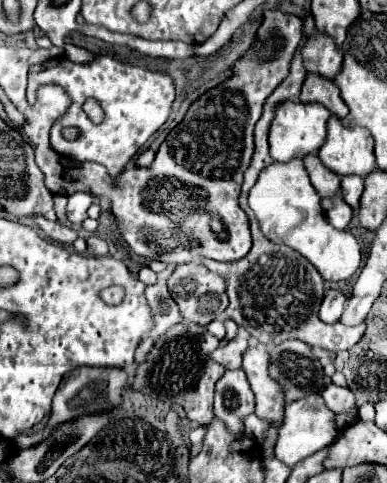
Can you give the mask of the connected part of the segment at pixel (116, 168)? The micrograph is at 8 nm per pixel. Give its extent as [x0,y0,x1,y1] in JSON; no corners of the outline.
[27,55,175,181]

